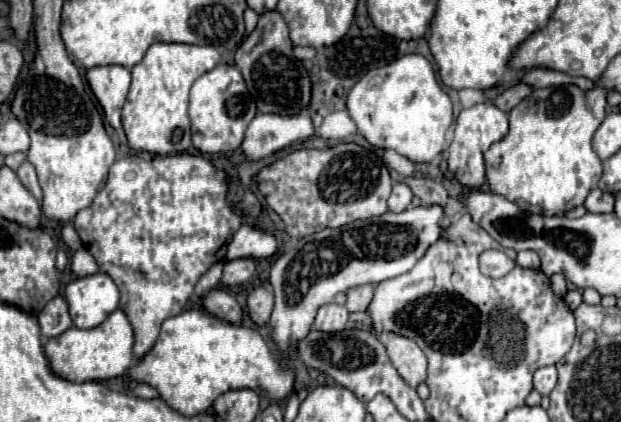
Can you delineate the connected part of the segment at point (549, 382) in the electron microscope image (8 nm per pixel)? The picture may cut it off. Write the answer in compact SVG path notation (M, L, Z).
M542 366L534 372L534 390L548 396L556 386L556 366Z

